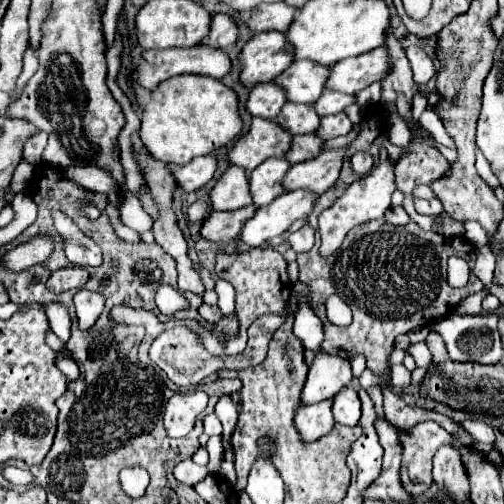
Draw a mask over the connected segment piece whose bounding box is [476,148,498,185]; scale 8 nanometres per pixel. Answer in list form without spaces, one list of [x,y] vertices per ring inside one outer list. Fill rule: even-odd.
[[[478,148],[476,150],[476,167],[478,167],[480,177],[484,177],[490,185],[498,185],[498,181],[496,181],[496,177],[494,177],[494,173],[492,173],[492,169],[490,169],[490,165],[488,165],[488,161],[484,159],[484,155],[480,153]]]

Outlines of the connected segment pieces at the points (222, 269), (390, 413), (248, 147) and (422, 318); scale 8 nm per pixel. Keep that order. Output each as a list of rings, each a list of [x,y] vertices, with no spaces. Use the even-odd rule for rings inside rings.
[[[254,247],[244,253],[218,253],[216,255],[216,275],[230,281],[236,289],[236,311],[240,319],[240,337],[234,343],[208,343],[206,335],[202,337],[204,347],[210,353],[240,353],[244,349],[244,336],[247,336],[247,328],[254,319],[266,313],[280,313],[284,315],[288,311],[288,299],[290,299],[290,277],[286,273],[286,261],[284,257],[272,249],[272,247]]]
[[[384,387],[382,393],[384,393],[384,415],[386,415],[386,419],[392,425],[396,425],[400,429],[410,429],[412,425],[422,423],[422,421],[436,421],[444,429],[448,429],[450,433],[456,433],[464,445],[470,445],[472,443],[472,439],[468,437],[468,433],[460,425],[456,425],[452,419],[448,419],[446,415],[440,415],[440,413],[428,411],[428,409],[410,407],[400,397],[396,397],[390,387]]]
[[[254,117],[250,131],[242,135],[228,153],[230,163],[254,171],[268,157],[284,157],[290,151],[292,133],[282,129],[276,121]]]
[[[376,219],[376,221],[368,221],[364,225],[358,225],[356,229],[352,229],[340,251],[336,251],[334,255],[330,255],[328,259],[322,259],[318,255],[318,249],[312,249],[308,253],[300,253],[298,255],[298,269],[300,269],[300,281],[308,283],[312,289],[312,303],[316,309],[316,315],[322,319],[324,323],[324,341],[320,345],[320,349],[328,355],[338,355],[342,359],[352,361],[356,355],[364,355],[366,357],[366,365],[368,369],[380,373],[386,365],[388,353],[394,347],[394,339],[398,335],[408,333],[414,327],[428,327],[432,325],[432,321],[436,321],[438,317],[450,313],[462,299],[466,299],[468,295],[474,295],[478,291],[482,291],[482,281],[472,273],[470,281],[466,287],[462,289],[454,289],[448,285],[446,281],[446,265],[448,265],[448,257],[462,257],[468,261],[470,269],[474,269],[476,263],[476,251],[474,245],[466,239],[460,237],[444,237],[440,233],[426,233],[422,231],[416,223],[408,223],[402,227],[390,225],[386,223],[386,219]],[[330,295],[338,295],[342,297],[354,311],[354,321],[348,327],[338,327],[332,325],[326,319],[326,309],[324,309],[324,301]]]

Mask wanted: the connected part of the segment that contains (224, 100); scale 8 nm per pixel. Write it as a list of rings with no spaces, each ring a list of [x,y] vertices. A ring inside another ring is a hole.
[[[176,75],[176,77],[170,77],[168,81],[160,83],[152,91],[150,103],[144,105],[140,119],[142,119],[142,125],[140,125],[142,145],[146,149],[150,149],[150,153],[156,159],[172,163],[172,165],[186,165],[194,157],[214,153],[216,149],[220,149],[226,143],[230,143],[232,139],[236,139],[244,127],[244,121],[238,111],[236,91],[226,87],[222,81],[218,81],[214,77],[206,77],[206,75]]]

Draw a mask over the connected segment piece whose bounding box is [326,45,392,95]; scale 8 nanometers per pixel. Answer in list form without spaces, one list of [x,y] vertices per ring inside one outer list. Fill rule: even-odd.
[[[380,45],[368,53],[348,57],[332,65],[326,87],[336,89],[340,93],[356,95],[370,83],[382,81],[388,75],[390,67],[392,67],[392,61],[388,57],[388,49]]]

